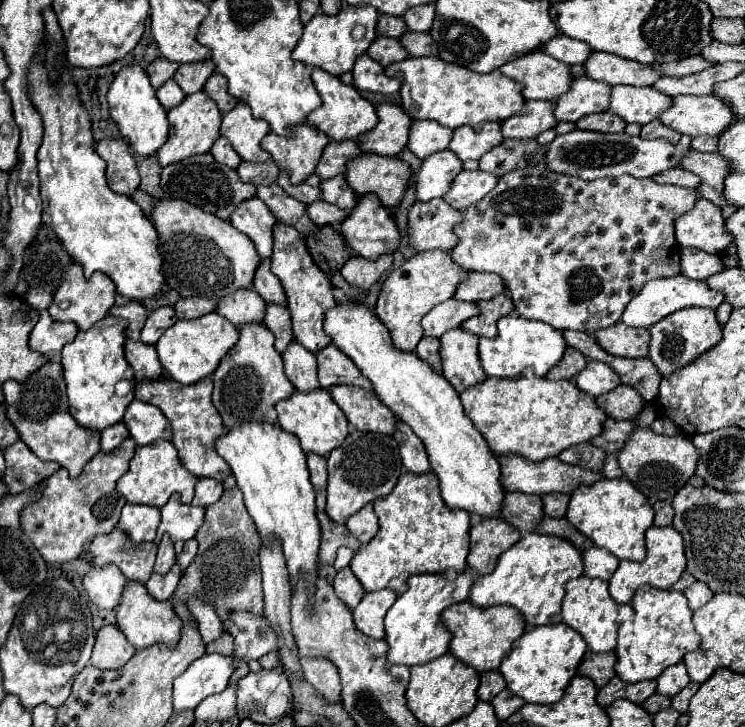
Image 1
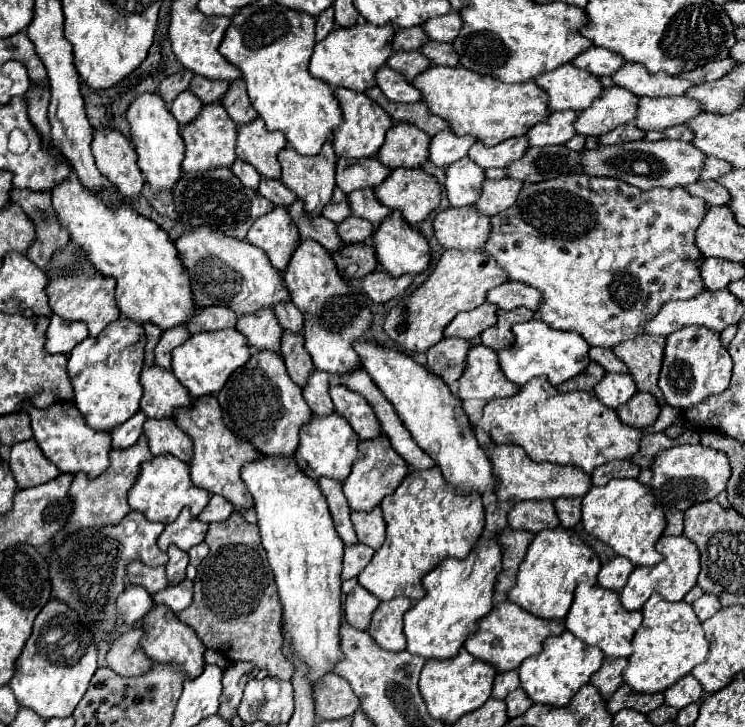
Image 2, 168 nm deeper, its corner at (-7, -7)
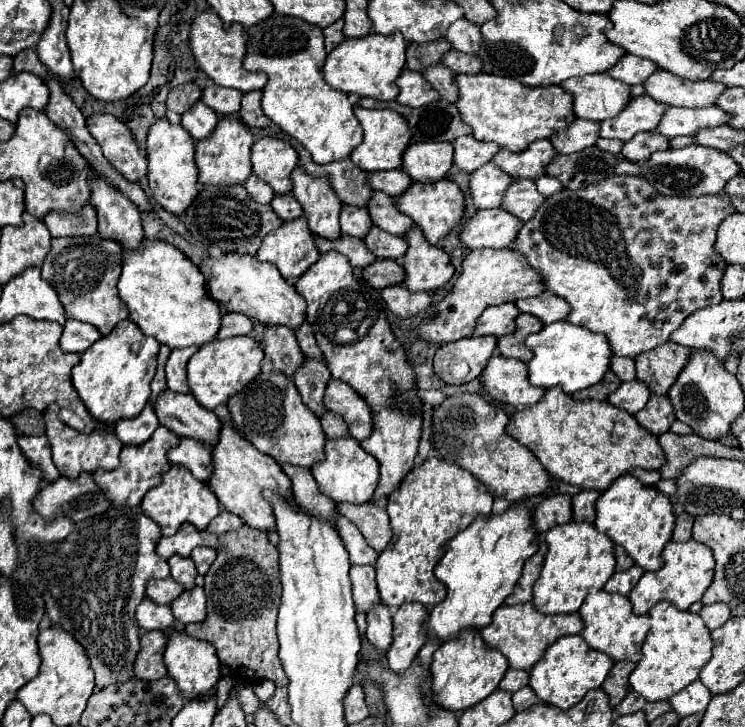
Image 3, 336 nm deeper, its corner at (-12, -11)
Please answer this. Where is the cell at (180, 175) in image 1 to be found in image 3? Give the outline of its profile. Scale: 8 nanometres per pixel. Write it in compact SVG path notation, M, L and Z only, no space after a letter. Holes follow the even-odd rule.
M204 185L200 189L200 193L196 195L196 199L192 201L192 205L186 209L186 229L192 233L192 237L196 241L204 241L206 245L216 245L220 247L222 253L248 253L248 255L256 255L264 235L268 235L270 231L274 231L276 227L280 227L282 219L272 211L270 205L262 205L256 203L248 191L242 185Z

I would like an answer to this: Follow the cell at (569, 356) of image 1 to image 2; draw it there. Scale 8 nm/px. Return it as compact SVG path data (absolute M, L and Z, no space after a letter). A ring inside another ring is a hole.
M591 361L589 367L581 375L573 377L567 383L561 383L557 389L561 393L567 393L567 391L587 391L587 393L591 393L595 389L595 385L599 383L599 379L603 379L603 375L605 375L605 369L599 367L599 363Z

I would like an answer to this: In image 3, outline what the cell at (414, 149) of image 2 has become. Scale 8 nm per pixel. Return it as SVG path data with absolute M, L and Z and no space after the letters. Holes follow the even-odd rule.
M436 141L410 143L402 159L402 171L414 181L438 181L452 167L452 145Z

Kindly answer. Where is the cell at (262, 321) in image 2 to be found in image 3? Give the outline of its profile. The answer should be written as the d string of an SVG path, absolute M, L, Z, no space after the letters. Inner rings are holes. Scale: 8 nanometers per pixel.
M268 325L262 331L260 341L264 355L272 361L276 371L292 375L296 367L304 361L304 353L298 347L294 331L284 325Z

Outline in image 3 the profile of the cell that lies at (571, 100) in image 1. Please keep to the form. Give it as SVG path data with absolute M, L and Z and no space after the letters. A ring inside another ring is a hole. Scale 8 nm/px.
M648 95L632 97L628 107L624 107L616 117L600 121L600 137L628 141L640 131L654 131L664 113L662 103L656 103Z

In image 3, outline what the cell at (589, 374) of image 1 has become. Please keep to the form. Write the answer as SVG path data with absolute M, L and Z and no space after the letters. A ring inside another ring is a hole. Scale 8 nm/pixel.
M634 379L634 381L622 383L622 385L608 397L608 401L610 401L614 407L624 409L624 411L628 411L630 415L634 415L634 413L638 413L638 411L646 405L648 397L650 397L650 389L648 389L642 381L636 381L636 379Z

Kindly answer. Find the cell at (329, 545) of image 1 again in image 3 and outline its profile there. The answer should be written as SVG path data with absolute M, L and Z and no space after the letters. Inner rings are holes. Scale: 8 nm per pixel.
M352 565L350 579L352 579L352 597L358 611L366 613L372 605L380 603L372 565Z

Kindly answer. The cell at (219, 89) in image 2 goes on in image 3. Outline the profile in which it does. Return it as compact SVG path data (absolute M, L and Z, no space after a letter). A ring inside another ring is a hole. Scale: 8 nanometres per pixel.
M208 83L202 89L202 101L212 107L218 115L226 115L226 113L236 113L240 109L240 99L242 93L236 89L226 89L220 87L216 83Z

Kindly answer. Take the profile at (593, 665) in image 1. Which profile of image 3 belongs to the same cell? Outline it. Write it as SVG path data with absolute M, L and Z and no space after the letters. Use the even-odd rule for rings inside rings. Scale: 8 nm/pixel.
M618 661L610 669L606 681L602 683L602 689L608 693L610 707L616 707L626 697L626 693L628 693L628 675L634 667L636 667L636 663L632 663L632 661Z

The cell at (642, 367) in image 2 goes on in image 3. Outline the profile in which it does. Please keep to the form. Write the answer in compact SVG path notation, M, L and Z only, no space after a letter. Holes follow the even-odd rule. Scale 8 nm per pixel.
M672 341L646 351L638 355L636 361L636 379L642 383L648 383L648 389L656 395L666 395L672 383L676 381L676 375L682 371L684 361L688 361L688 355L692 349L676 345Z

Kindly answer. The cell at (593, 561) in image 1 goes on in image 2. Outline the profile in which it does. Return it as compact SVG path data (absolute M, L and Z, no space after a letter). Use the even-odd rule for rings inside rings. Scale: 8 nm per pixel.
M615 557L613 561L605 563L599 571L599 585L605 589L613 589L613 591L621 591L629 579L629 573L633 571L633 563L625 557Z

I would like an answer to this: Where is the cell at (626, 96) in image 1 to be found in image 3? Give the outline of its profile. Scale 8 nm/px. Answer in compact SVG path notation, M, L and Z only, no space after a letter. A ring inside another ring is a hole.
M668 107L656 127L656 133L664 137L678 137L678 135L694 135L696 131L704 127L716 127L726 125L728 113L724 113L720 107Z

